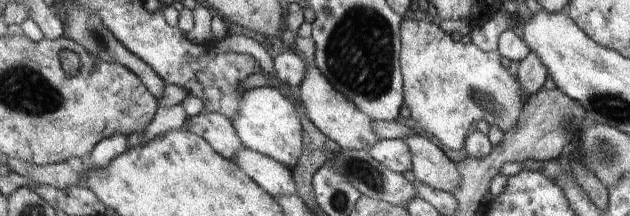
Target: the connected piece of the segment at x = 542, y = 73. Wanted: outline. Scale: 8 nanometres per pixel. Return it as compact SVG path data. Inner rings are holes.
M533 51L529 52L519 64L514 65L513 73L523 87L524 95L527 98L543 88L543 83L548 76L547 69L537 53Z

